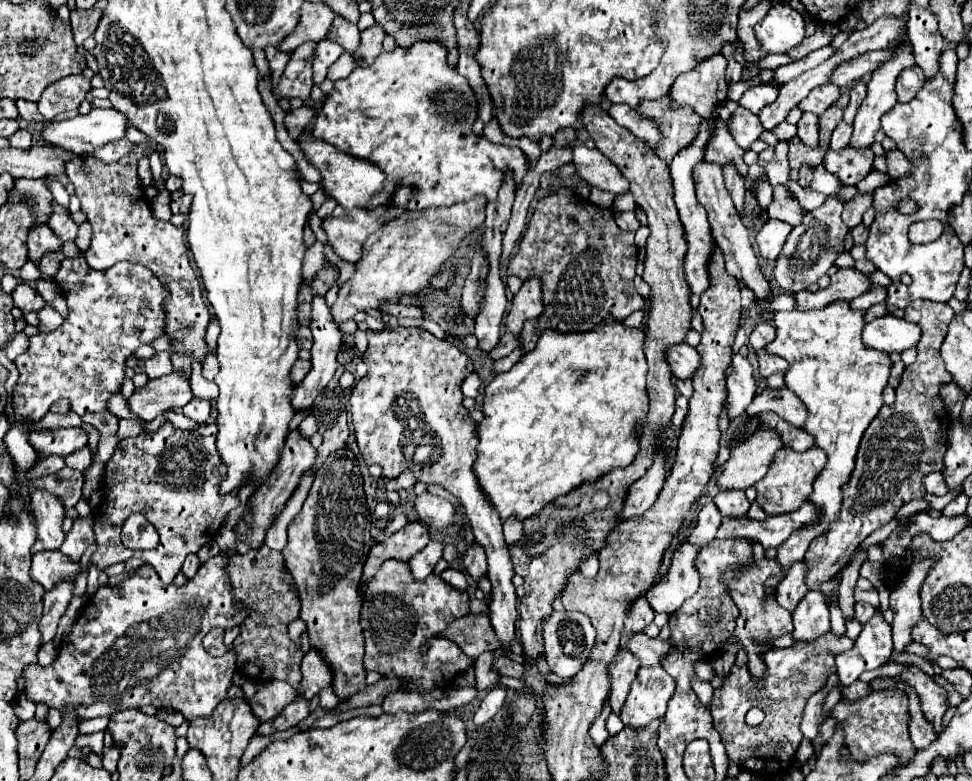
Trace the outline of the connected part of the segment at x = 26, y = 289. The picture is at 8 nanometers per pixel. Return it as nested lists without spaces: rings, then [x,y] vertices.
[[[25,282],[17,284],[17,288],[13,290],[11,296],[15,300],[15,306],[21,312],[31,312],[31,310],[37,312],[37,310],[41,310],[45,306],[45,300],[41,298],[41,294],[35,288],[31,288],[29,284],[25,284]]]

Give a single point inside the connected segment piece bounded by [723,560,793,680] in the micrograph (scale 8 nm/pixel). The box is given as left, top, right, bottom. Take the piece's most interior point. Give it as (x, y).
(762, 620)

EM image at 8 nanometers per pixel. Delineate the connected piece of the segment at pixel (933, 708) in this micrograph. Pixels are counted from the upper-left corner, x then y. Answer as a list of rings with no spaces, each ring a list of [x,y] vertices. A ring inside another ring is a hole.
[[[915,666],[911,670],[905,670],[899,678],[905,678],[907,684],[911,684],[917,690],[927,722],[931,722],[935,732],[941,734],[941,730],[943,730],[943,716],[945,716],[945,712],[949,708],[949,704],[947,704],[947,690],[941,688],[939,684],[935,684],[925,672],[921,672]]]

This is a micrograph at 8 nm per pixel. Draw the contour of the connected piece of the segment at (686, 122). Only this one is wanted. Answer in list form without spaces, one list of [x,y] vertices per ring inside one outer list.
[[[669,94],[659,100],[639,102],[637,112],[647,118],[653,118],[659,124],[663,140],[659,142],[655,154],[667,164],[681,148],[685,148],[697,136],[699,114],[695,114],[695,110],[687,106],[683,106],[681,110],[673,108],[673,102],[669,102]]]

